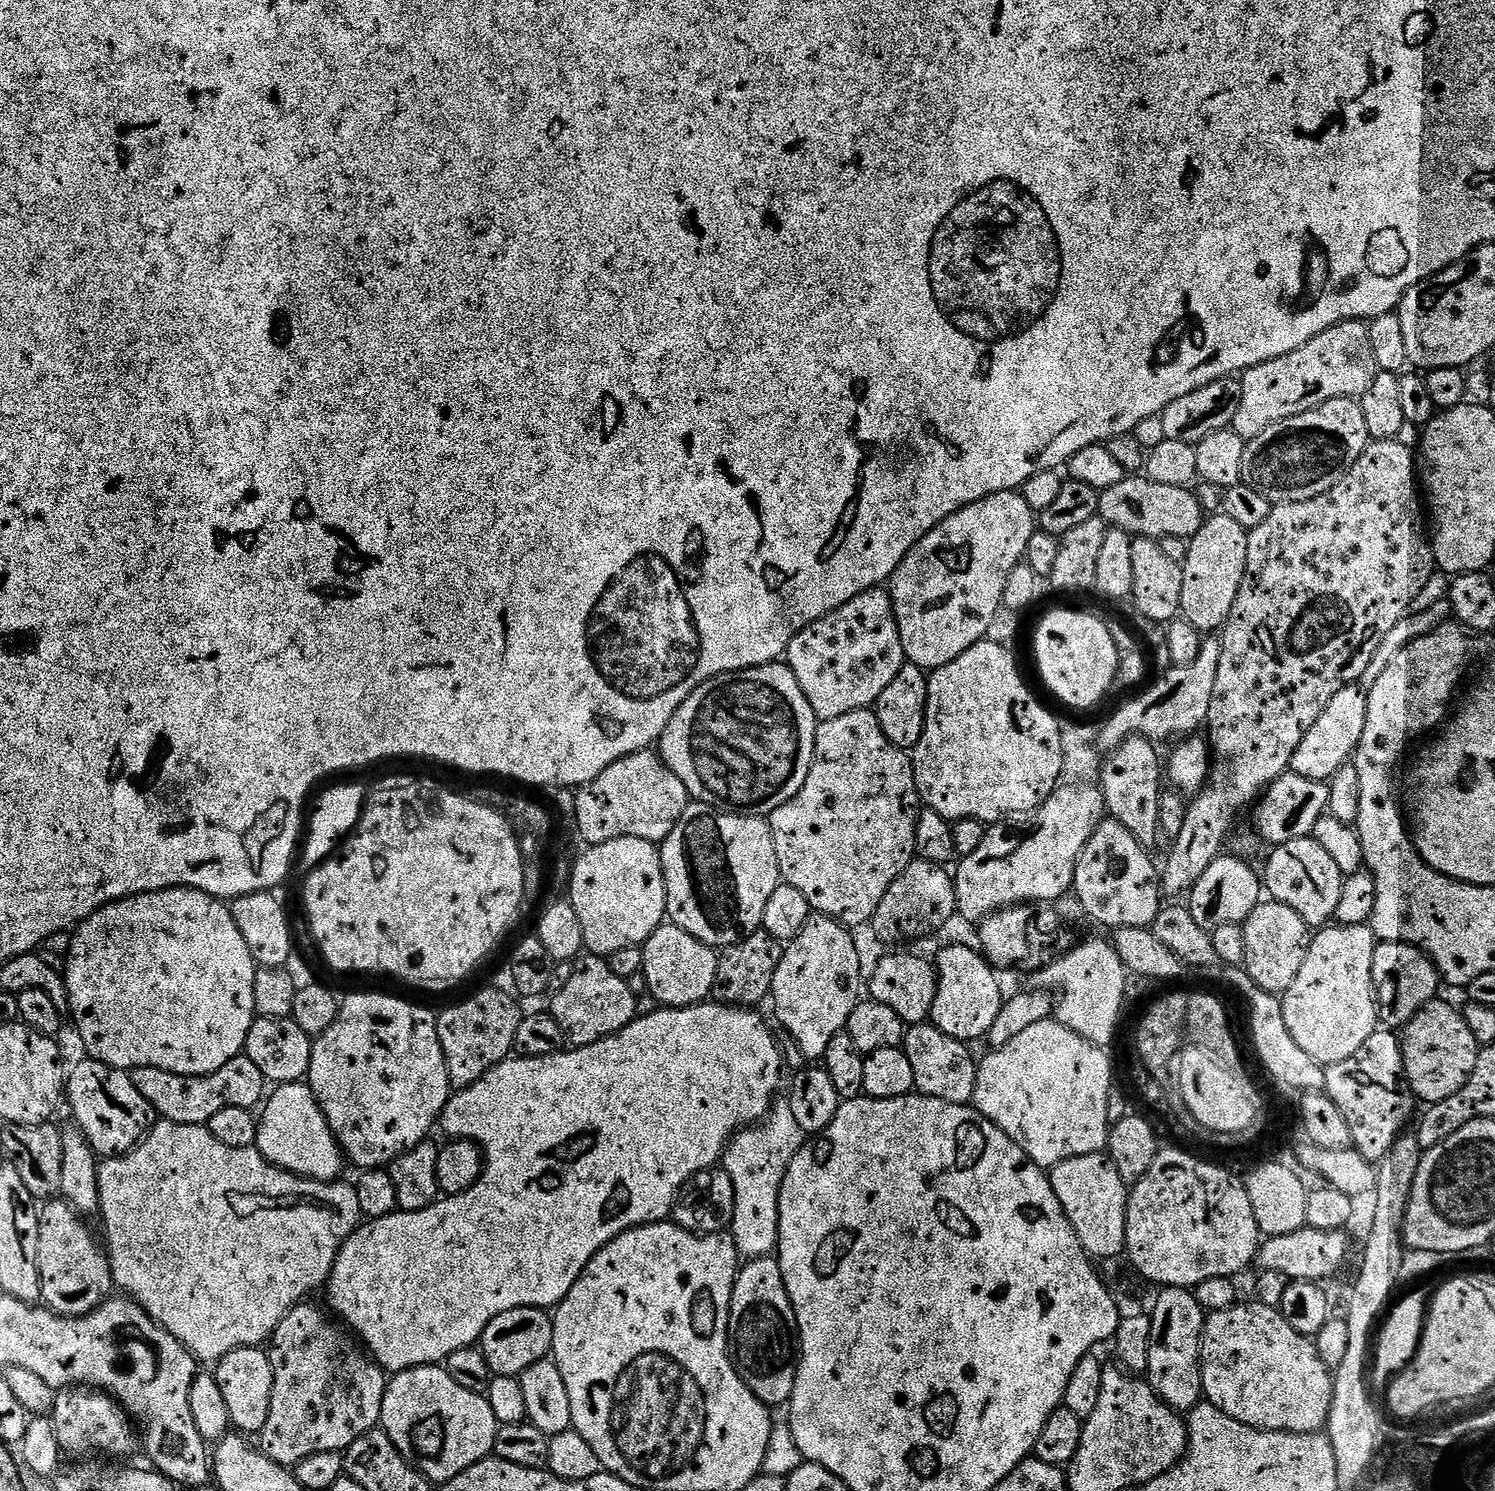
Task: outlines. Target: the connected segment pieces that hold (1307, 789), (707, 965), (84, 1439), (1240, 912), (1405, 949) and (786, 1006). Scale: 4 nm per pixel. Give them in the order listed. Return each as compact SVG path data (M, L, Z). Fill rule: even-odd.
M1291 770L1264 789L1256 808L1256 832L1268 846L1294 842L1296 836L1312 836L1316 823L1328 812L1329 781L1304 778ZM1260 804L1260 805L1259 805Z
M665 922L642 946L644 952L644 980L652 996L661 1005L685 1008L687 1004L699 1004L713 995L716 986L717 953L698 938L686 934L678 925Z
M73 1386L55 1393L55 1404L50 1413L54 1426L54 1432L60 1443L61 1453L77 1452L77 1457L84 1458L87 1452L105 1452L105 1457L120 1458L116 1456L128 1456L138 1448L138 1428L124 1405L107 1392L99 1391L87 1386Z
M1221 854L1214 862L1211 862L1206 872L1202 874L1202 878L1198 879L1197 884L1186 896L1186 907L1194 914L1194 922L1198 922L1198 926L1209 930L1228 928L1231 924L1243 925L1261 903L1261 873L1257 869L1255 872L1246 861L1228 854Z
M1398 942L1377 943L1374 950L1374 970L1372 984L1376 988L1376 1006L1380 1010L1380 1019L1389 1029L1400 1030L1410 1023L1414 1014L1418 1014L1424 1007L1437 999L1439 988L1442 988L1442 977L1436 970L1436 963L1426 955L1421 948L1414 944L1399 944Z
M813 914L794 939L787 941L770 993L780 1024L792 1035L805 1061L819 1061L830 1041L848 1027L848 1019L862 1000L858 953L851 931L840 921Z

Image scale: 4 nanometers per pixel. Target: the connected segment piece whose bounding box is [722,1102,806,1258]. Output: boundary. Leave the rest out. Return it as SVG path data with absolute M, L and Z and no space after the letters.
M786 1102L773 1103L772 1109L768 1111L767 1116L760 1121L759 1124L754 1124L746 1128L741 1128L735 1136L731 1137L728 1142L728 1147L724 1149L722 1157L722 1167L726 1174L730 1174L730 1182L734 1182L734 1218L730 1235L736 1243L736 1251L741 1257L751 1258L754 1256L770 1256L777 1251L780 1242L780 1211L778 1210L778 1202L780 1201L780 1191L782 1190L782 1182L786 1178L786 1170L790 1166L790 1162L794 1158L794 1154L798 1154L798 1150L802 1150L806 1139L806 1134L802 1130L802 1126L798 1126L798 1122L794 1118L794 1110L790 1110L790 1106Z

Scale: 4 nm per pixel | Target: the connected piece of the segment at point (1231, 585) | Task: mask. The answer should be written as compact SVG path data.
M1226 513L1207 517L1191 537L1183 565L1180 612L1202 634L1221 629L1237 600L1245 577L1246 555L1249 553L1249 531Z

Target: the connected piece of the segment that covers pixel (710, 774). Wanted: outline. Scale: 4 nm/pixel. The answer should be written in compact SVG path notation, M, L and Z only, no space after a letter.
M773 662L737 672L723 672L720 676L711 676L710 679L702 681L686 698L686 702L682 702L682 706L676 710L674 718L670 718L666 730L660 735L658 752L668 769L674 774L678 774L682 786L686 786L689 797L693 801L708 804L711 808L731 810L737 814L770 814L778 806L790 802L790 798L794 798L798 794L798 790L802 790L802 786L806 782L806 774L810 774L810 766L814 758L817 723L816 714L811 709L806 694L802 692L798 678L792 673L787 663Z

